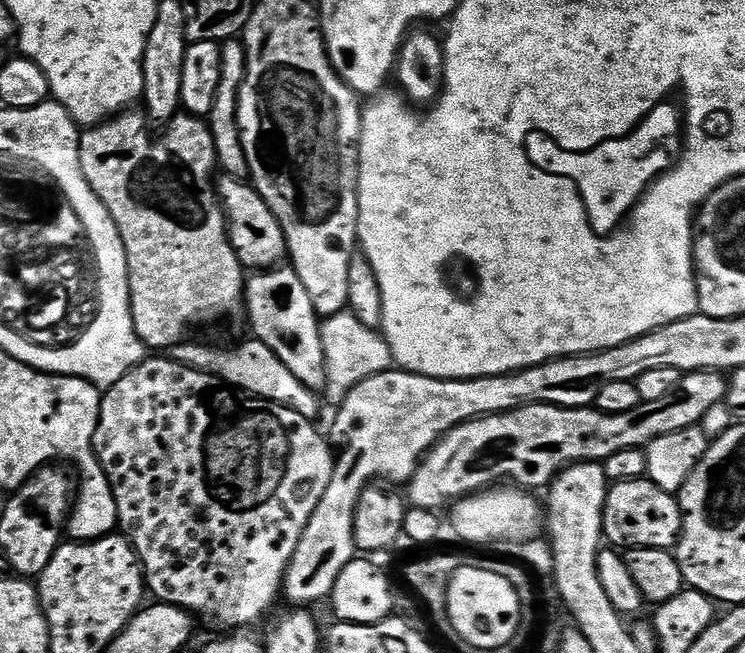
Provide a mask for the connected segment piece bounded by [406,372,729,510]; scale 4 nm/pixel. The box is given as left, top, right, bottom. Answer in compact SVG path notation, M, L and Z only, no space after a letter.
M686 372L681 375L675 390L666 394L666 398L658 398L658 402L641 402L634 410L626 410L626 414L606 414L595 406L559 408L549 404L531 404L525 408L515 408L512 412L499 412L496 416L478 416L475 420L451 428L425 454L406 485L407 503L413 508L440 510L443 504L451 505L473 492L483 492L485 488L505 482L525 490L547 489L552 479L571 464L602 462L610 458L610 454L618 454L618 450L645 449L650 442L654 442L654 438L662 438L662 434L697 427L706 414L714 410L714 406L725 403L728 381L729 377L723 372Z

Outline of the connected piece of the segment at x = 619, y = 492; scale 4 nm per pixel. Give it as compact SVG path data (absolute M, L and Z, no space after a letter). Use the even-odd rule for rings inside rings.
M647 478L612 484L608 489L604 507L604 540L612 543L609 545L615 546L617 549L671 549L680 539L680 527L683 521L679 499L673 493L662 490Z

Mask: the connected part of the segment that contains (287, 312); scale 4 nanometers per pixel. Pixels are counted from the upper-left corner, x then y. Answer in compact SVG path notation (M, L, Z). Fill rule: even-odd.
M277 266L249 275L244 286L244 308L248 312L248 324L252 327L251 335L265 343L303 386L315 393L324 390L327 386L327 372L320 337L322 320L317 316L314 302L310 302L310 294L306 294L306 286L302 286L302 278L298 278L296 271L290 266Z

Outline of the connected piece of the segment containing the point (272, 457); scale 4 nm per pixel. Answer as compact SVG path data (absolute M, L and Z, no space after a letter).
M145 358L138 367L129 370L118 382L114 382L112 388L103 393L98 426L92 439L92 451L96 453L96 461L107 474L112 487L118 510L119 531L132 544L144 570L147 591L151 595L153 592L156 595L153 597L159 603L186 608L193 617L200 619L201 616L214 627L224 628L220 630L244 630L249 626L256 626L275 606L276 599L279 601L282 596L284 575L290 558L294 558L294 550L298 550L298 538L302 538L314 510L318 510L318 502L322 502L322 494L326 494L326 486L330 486L330 478L336 469L334 449L325 433L323 436L316 426L294 409L248 395L233 387L222 386L218 377L200 373L167 358Z

